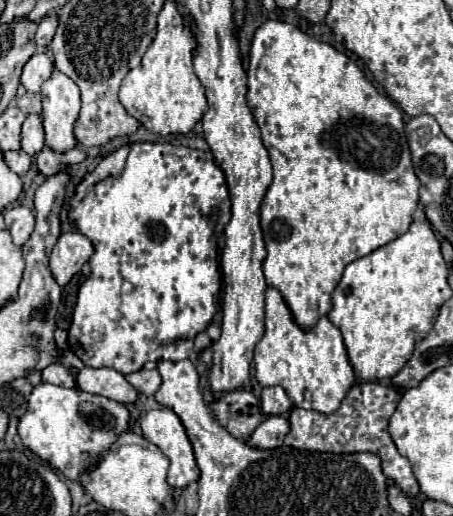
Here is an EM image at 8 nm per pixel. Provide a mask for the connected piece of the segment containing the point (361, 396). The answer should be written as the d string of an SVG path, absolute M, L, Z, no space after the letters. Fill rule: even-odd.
M356 383L352 385L352 389L346 393L346 397L340 403L340 409L326 415L326 413L318 413L318 411L306 411L306 409L298 409L294 407L290 411L290 433L284 439L286 445L294 447L294 449L306 449L306 451L328 451L328 453L356 453L356 451L368 451L374 453L382 459L382 467L384 467L384 475L394 481L396 485L400 485L400 489L414 497L420 491L420 485L412 473L412 465L410 461L400 455L400 451L396 449L390 433L388 433L388 419L392 417L392 413L396 411L396 405L400 401L400 391L396 387L388 387L382 383Z

